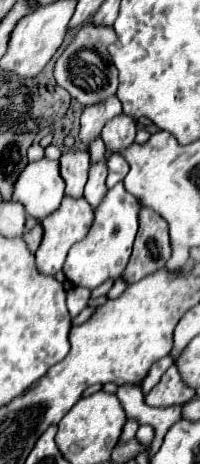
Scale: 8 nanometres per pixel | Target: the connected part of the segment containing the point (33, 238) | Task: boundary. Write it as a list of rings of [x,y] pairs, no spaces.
[[[37,224],[31,232],[23,234],[23,240],[27,242],[27,246],[29,246],[31,252],[35,252],[35,250],[39,248],[39,244],[41,244],[41,236],[43,236],[43,226],[41,226],[41,224]]]

